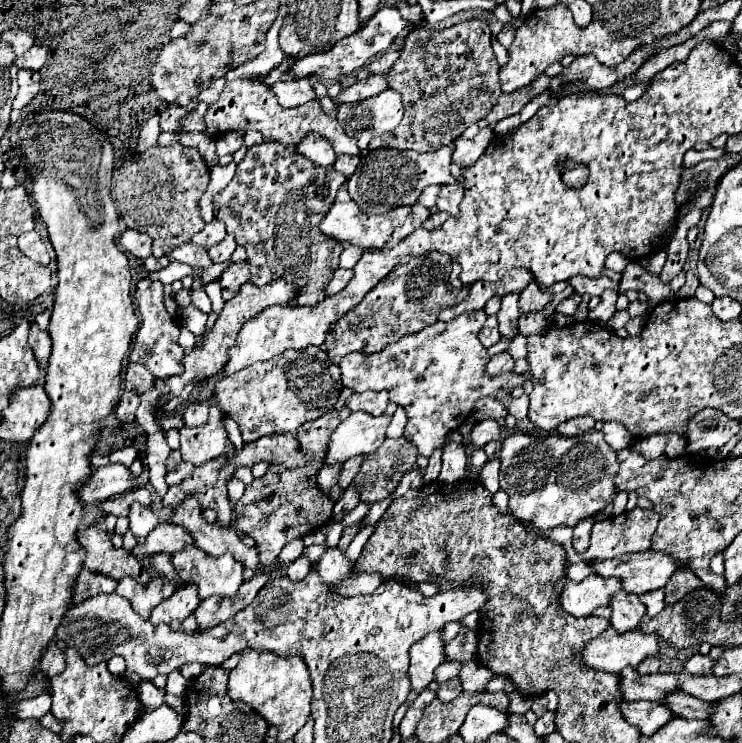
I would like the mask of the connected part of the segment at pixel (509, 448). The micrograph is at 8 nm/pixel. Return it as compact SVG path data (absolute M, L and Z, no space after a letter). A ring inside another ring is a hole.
M598 430L574 438L558 432L548 436L512 432L502 442L500 462L500 488L508 494L510 514L538 530L556 526L574 528L580 520L602 512L618 494L612 482L618 470L616 450L606 444L604 434Z

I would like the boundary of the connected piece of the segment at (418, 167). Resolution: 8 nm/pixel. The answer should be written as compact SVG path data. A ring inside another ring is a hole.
M442 146L440 150L428 154L388 148L370 150L366 156L362 156L360 166L348 180L350 196L366 214L386 214L398 206L410 206L430 184L456 184L456 178L450 174L452 150L452 146Z

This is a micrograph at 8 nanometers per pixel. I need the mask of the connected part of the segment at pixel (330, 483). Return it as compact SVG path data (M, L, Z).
M322 466L320 472L318 472L318 486L322 488L322 492L328 494L330 490L330 498L338 500L342 496L340 488L336 486L336 480L338 480L338 474L340 474L340 466Z

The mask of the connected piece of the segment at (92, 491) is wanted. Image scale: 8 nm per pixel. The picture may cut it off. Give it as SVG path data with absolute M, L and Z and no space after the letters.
M108 464L102 468L96 468L90 478L80 484L78 496L82 504L94 504L100 500L106 500L110 496L120 496L132 486L134 478L130 470L122 464Z

